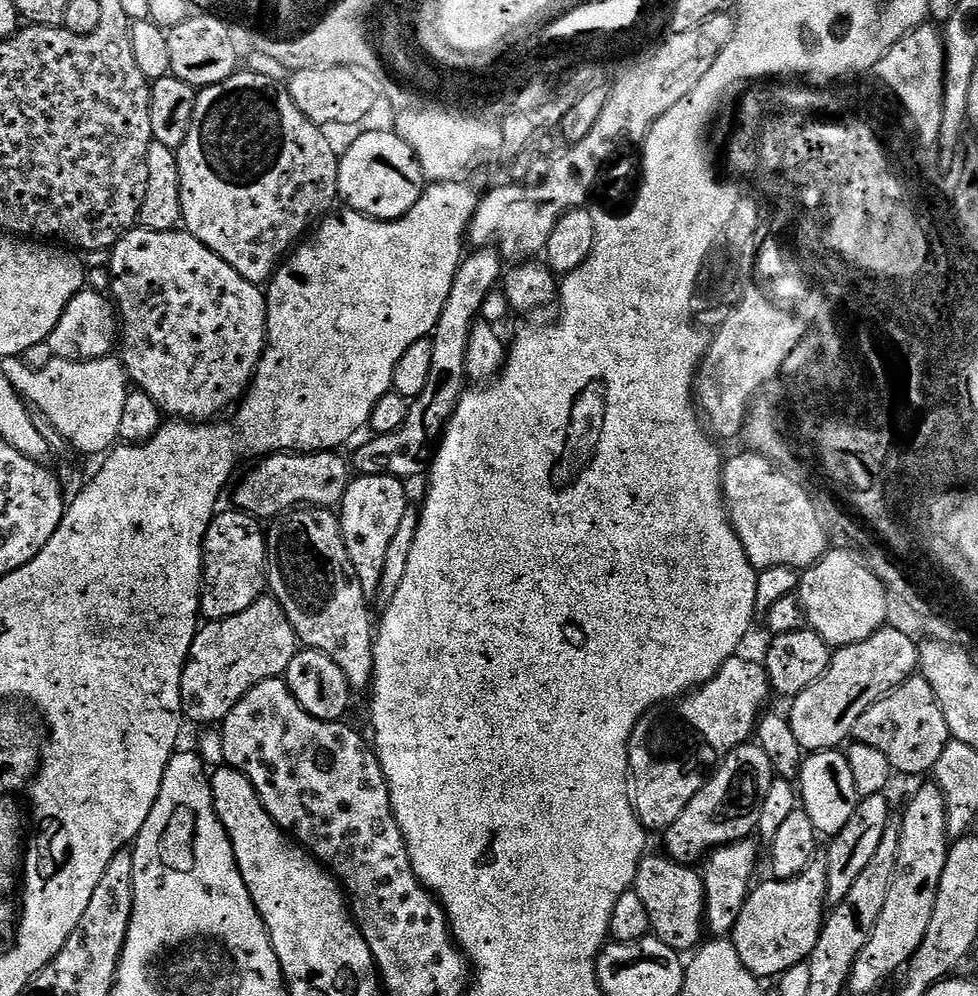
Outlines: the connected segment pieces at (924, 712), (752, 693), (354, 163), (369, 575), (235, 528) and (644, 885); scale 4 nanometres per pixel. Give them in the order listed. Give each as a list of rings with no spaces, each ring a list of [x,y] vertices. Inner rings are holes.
[[[913,674],[903,680],[893,692],[887,692],[878,702],[874,702],[858,722],[854,722],[851,739],[858,744],[874,746],[881,754],[886,754],[886,762],[897,773],[905,772],[908,776],[920,776],[923,772],[931,773],[935,769],[938,758],[942,758],[942,750],[950,742],[950,733],[942,706],[939,705],[930,682],[921,674]]]
[[[737,654],[730,657],[712,675],[712,679],[685,695],[683,700],[688,704],[688,720],[692,720],[692,724],[696,724],[696,728],[700,728],[708,740],[712,740],[712,753],[717,758],[723,758],[740,744],[747,744],[753,739],[768,696],[767,667],[761,661],[759,664],[756,660],[747,660],[744,654]]]
[[[392,130],[387,132],[364,132],[340,156],[340,169],[338,170],[339,199],[345,200],[347,207],[354,212],[362,212],[373,220],[395,220],[403,216],[415,204],[416,199],[424,193],[426,179],[420,168],[419,158],[414,150],[396,136]]]
[[[387,472],[360,474],[357,477],[357,480],[356,477],[349,479],[348,489],[338,505],[340,529],[346,542],[346,554],[350,554],[350,562],[354,566],[354,574],[358,574],[362,582],[362,590],[366,594],[375,594],[380,589],[386,550],[390,548],[394,533],[410,507],[410,500],[401,477]]]
[[[217,511],[204,535],[204,579],[200,611],[209,621],[242,614],[267,587],[267,537],[257,517],[246,512]]]
[[[648,854],[641,859],[636,867],[634,890],[638,898],[642,898],[642,906],[646,906],[651,935],[666,942],[666,946],[670,946],[675,952],[688,954],[701,943],[700,935],[705,935],[706,932],[704,878],[695,867],[679,864],[664,854],[659,855]]]

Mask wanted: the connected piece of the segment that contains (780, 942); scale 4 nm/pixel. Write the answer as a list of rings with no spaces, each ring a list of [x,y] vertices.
[[[824,858],[813,859],[812,863],[798,876],[790,880],[768,878],[765,884],[757,883],[748,893],[748,900],[738,914],[738,920],[730,937],[742,966],[750,970],[757,978],[773,976],[779,978],[794,966],[805,963],[812,955],[814,946],[818,946],[820,929],[826,919],[826,897],[828,895],[828,861]]]

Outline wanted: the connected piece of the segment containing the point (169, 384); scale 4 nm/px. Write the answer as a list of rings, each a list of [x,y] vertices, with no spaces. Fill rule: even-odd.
[[[137,226],[118,241],[116,247],[111,249],[110,256],[112,256],[110,296],[118,309],[118,320],[122,325],[122,348],[124,344],[122,363],[127,379],[135,387],[150,394],[150,398],[156,400],[161,413],[172,418],[208,418],[211,417],[208,416],[211,412],[216,412],[219,408],[230,407],[231,409],[247,393],[252,378],[256,374],[256,365],[260,363],[260,357],[264,355],[268,335],[268,306],[265,293],[257,285],[246,282],[246,278],[242,278],[238,270],[234,270],[225,260],[218,258],[218,254],[214,254],[205,244],[198,242],[184,230],[155,232],[149,228]]]

